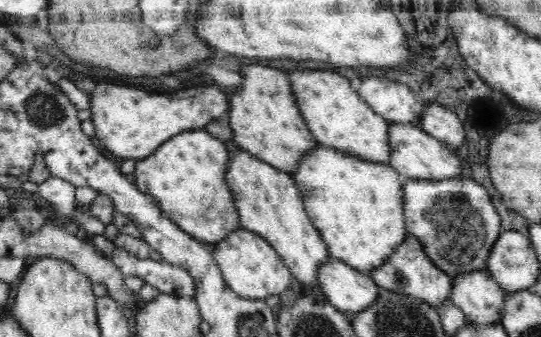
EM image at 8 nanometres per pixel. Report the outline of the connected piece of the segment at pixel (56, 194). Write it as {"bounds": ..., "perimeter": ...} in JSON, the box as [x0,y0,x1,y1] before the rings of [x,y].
{"bounds":[37,176,77,215],"perimeter":[[[52,176],[45,183],[38,185],[37,194],[47,199],[53,206],[56,213],[61,215],[73,215],[75,209],[75,190],[77,187],[71,183]]]}

